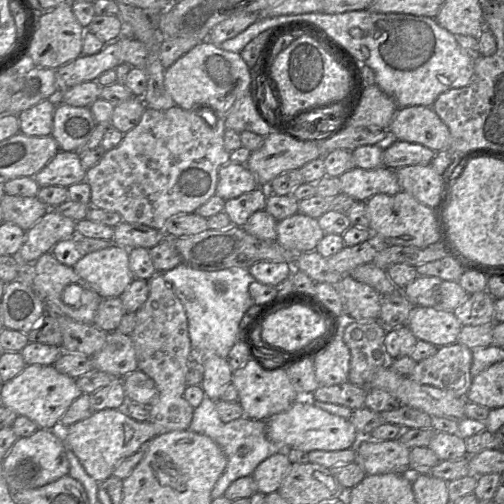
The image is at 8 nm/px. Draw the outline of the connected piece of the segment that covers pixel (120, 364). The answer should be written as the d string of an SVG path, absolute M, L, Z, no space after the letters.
M117 330L108 332L102 349L91 357L93 370L99 370L123 379L138 369L130 335Z

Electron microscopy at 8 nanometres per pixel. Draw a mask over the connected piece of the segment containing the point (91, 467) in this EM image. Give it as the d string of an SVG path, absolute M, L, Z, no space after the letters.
M104 409L59 431L64 443L74 452L86 472L100 483L112 475L122 460L144 449L148 442L161 434L162 428L149 421L136 421L124 409Z

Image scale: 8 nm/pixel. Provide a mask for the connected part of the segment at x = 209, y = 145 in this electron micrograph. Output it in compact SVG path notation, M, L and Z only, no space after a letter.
M177 105L167 110L146 108L139 123L124 134L121 143L106 151L102 159L87 170L86 181L91 188L90 205L115 211L125 222L164 231L166 221L171 216L193 213L216 194L219 170L230 162L230 152L224 147L225 130L224 118L201 108L185 110Z

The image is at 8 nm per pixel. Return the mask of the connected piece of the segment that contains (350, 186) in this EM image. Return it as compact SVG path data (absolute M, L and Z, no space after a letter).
M384 165L375 169L355 167L339 176L341 193L367 201L375 194L395 195L401 190L396 171Z

